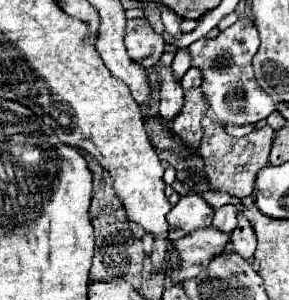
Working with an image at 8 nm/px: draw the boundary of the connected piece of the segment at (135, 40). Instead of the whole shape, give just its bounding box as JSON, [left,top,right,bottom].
[126,18,164,66]

